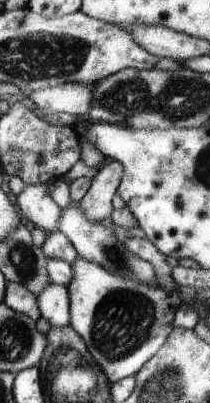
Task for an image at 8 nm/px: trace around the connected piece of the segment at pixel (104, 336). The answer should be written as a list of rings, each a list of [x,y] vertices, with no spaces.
[[[113,226],[113,236],[127,251],[153,265],[154,276],[160,285],[150,285],[137,279],[120,277],[111,269],[78,254],[71,268],[73,278],[66,286],[70,302],[71,325],[83,339],[89,354],[106,374],[109,384],[134,376],[171,336],[176,308],[182,303],[179,287],[171,276],[167,256],[147,238],[141,227]]]

